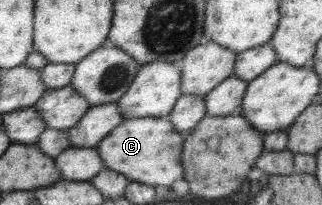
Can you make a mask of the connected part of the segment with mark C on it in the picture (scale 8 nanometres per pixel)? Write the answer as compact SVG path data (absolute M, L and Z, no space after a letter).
M168 116L124 119L95 147L106 168L124 175L131 182L145 183L151 187L169 187L183 177L181 149L183 137L175 131Z

